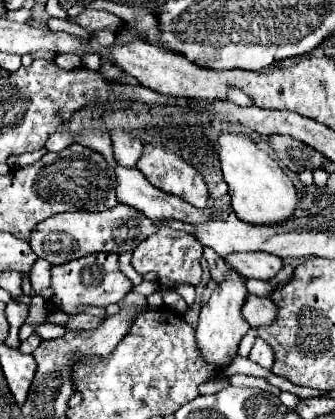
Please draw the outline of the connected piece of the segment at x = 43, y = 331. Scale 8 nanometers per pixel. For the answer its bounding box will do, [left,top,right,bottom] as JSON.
[35,322,65,340]

